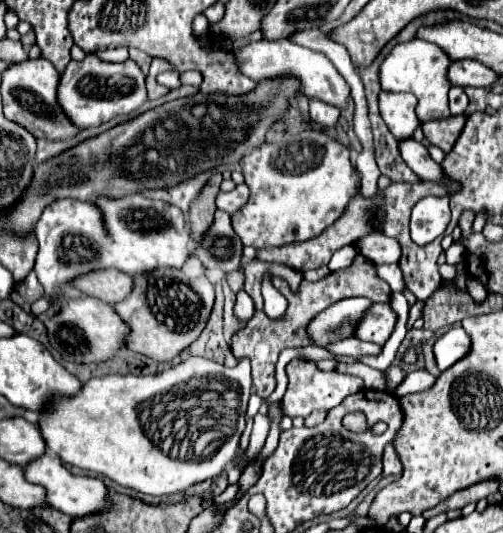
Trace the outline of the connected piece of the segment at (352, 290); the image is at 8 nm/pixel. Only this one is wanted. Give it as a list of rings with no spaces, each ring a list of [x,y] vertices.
[[[357,255],[357,259],[353,261],[353,265],[349,269],[331,273],[323,281],[317,281],[317,283],[301,281],[297,293],[293,293],[289,289],[287,281],[283,281],[281,277],[271,277],[271,283],[289,301],[289,309],[287,309],[285,319],[273,321],[265,313],[257,311],[253,315],[253,319],[245,325],[245,329],[241,329],[233,337],[233,343],[231,343],[233,355],[237,359],[241,359],[241,357],[249,357],[251,359],[251,365],[253,365],[253,387],[255,387],[255,393],[259,397],[269,397],[273,393],[273,389],[277,385],[275,383],[275,363],[277,363],[279,353],[285,347],[309,347],[309,345],[313,345],[311,337],[307,333],[307,325],[323,309],[327,309],[329,305],[333,305],[333,303],[337,303],[341,299],[347,299],[347,297],[367,297],[367,299],[371,299],[375,303],[389,303],[389,299],[391,299],[389,285],[383,279],[379,279],[379,275],[375,275],[375,265],[369,259],[365,259],[363,255]]]

